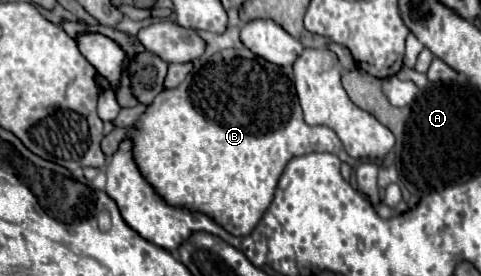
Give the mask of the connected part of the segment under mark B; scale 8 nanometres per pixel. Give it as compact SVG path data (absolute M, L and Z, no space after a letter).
M247 48L223 50L213 54L205 64L195 64L195 70L177 88L161 92L157 100L147 106L135 130L115 128L105 136L101 142L103 152L113 154L125 136L133 138L133 154L141 174L169 204L199 210L233 236L249 236L249 232L253 232L265 208L273 202L277 180L291 158L309 152L339 154L343 148L331 128L305 124L295 92L293 70L275 66Z

